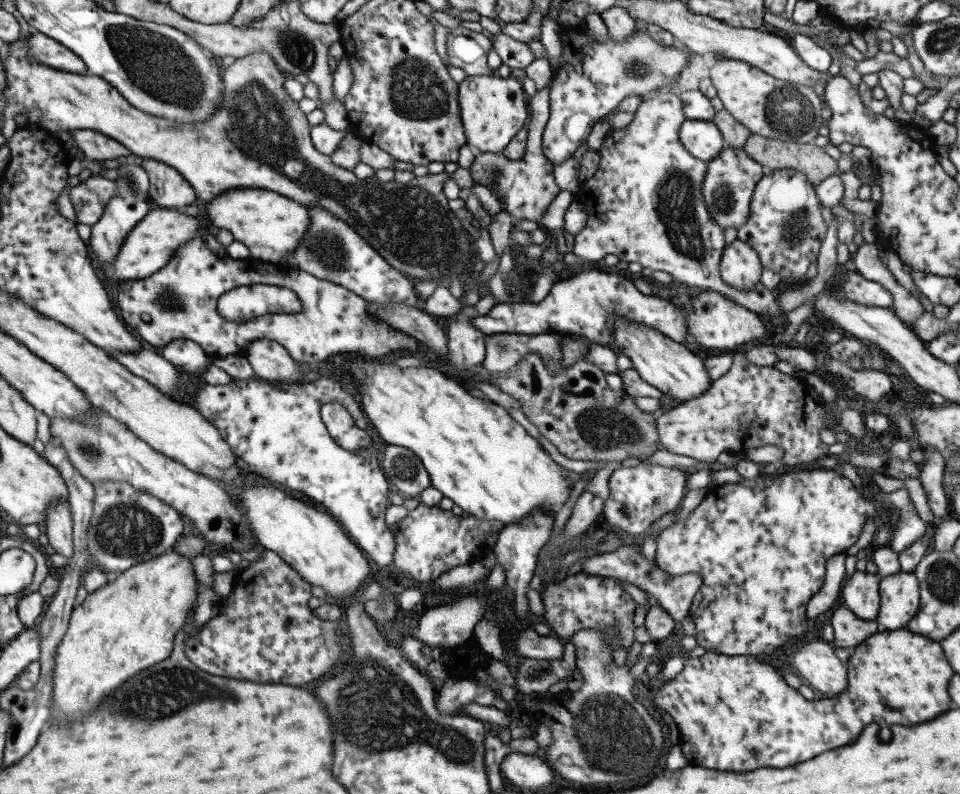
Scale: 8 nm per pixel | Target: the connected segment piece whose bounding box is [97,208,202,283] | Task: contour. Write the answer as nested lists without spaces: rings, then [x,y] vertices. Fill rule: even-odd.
[[[160,209],[152,210],[142,218],[127,234],[114,263],[97,268],[104,283],[114,280],[136,281],[157,273],[175,253],[175,250],[185,242],[199,236],[200,222],[197,217],[186,216],[181,210]]]

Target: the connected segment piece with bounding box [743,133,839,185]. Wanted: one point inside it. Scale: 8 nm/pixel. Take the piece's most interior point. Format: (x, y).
(772, 154)

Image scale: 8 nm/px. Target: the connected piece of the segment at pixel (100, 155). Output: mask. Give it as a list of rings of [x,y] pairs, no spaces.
[[[73,130],[70,131],[70,137],[76,141],[76,147],[84,153],[86,159],[103,161],[131,156],[130,150],[97,130]]]

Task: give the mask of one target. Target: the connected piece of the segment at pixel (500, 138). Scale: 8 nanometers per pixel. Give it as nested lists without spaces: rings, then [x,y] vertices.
[[[470,76],[459,84],[458,102],[461,111],[461,120],[464,127],[466,145],[475,152],[502,153],[512,138],[520,132],[520,129],[528,120],[528,108],[524,98],[522,82],[512,76],[506,78],[496,76]]]

